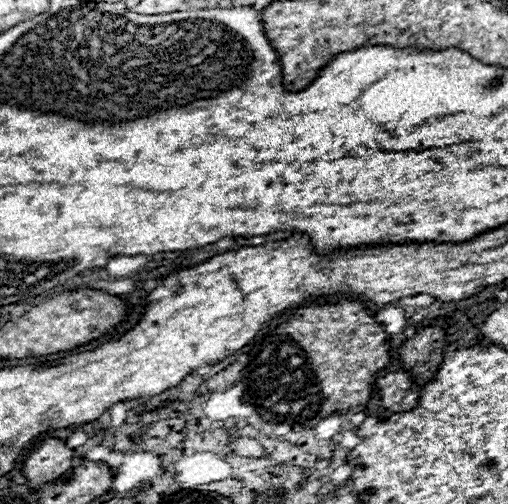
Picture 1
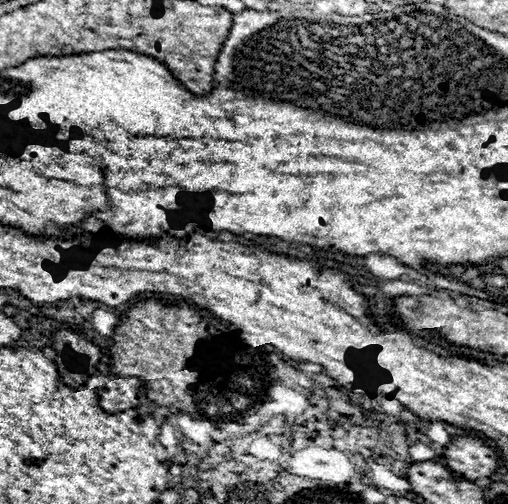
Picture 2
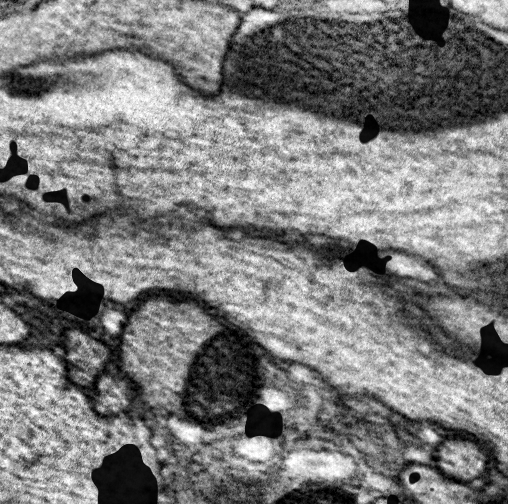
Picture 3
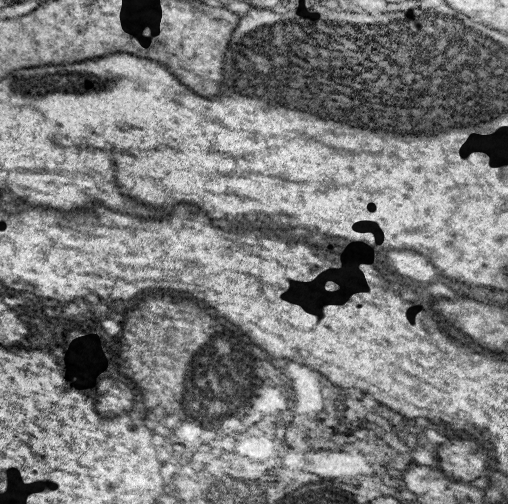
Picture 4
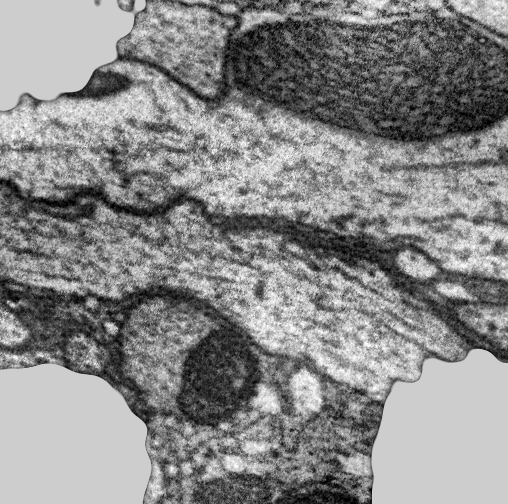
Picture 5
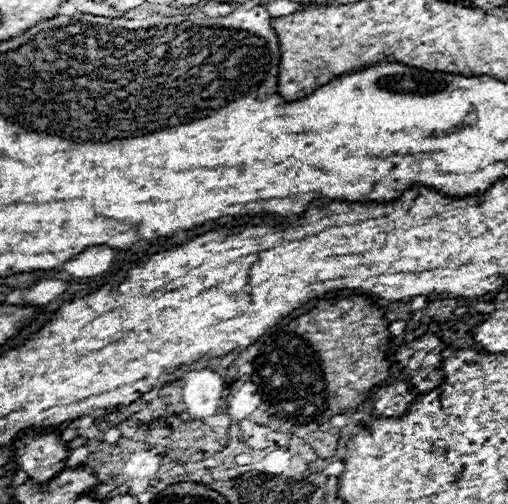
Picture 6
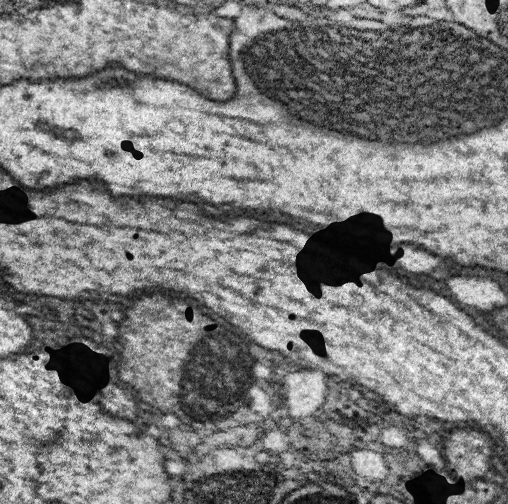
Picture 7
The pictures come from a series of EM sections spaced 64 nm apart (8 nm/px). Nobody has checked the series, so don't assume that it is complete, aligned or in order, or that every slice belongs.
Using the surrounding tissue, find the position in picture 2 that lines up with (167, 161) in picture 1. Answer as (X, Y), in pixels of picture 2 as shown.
(331, 163)

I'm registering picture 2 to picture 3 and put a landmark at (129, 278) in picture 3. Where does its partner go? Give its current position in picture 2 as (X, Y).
(120, 280)

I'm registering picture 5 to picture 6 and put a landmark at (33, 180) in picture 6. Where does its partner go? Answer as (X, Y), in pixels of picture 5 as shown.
(474, 180)

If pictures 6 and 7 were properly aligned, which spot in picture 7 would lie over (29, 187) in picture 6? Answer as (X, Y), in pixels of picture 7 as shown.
(478, 187)

